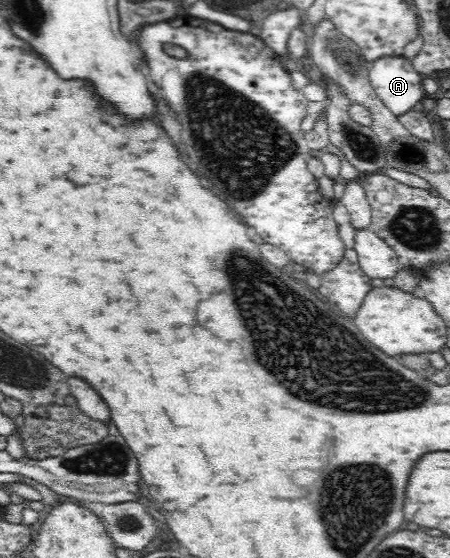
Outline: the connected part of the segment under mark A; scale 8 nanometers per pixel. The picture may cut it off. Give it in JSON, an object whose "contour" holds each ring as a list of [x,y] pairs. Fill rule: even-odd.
{"contour":[[[385,56],[370,63],[368,72],[373,94],[397,118],[420,106],[424,77],[415,71],[410,60]]]}

